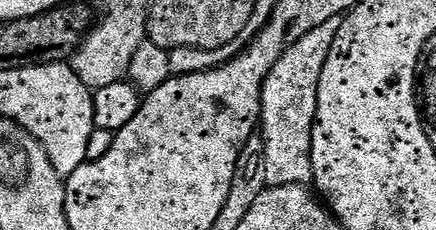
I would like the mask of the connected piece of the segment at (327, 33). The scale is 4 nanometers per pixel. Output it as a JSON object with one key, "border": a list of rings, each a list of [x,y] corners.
{"border":[[[336,16],[323,22],[323,26],[315,26],[311,34],[303,34],[303,38],[299,38],[299,42],[289,47],[267,74],[261,91],[259,135],[261,141],[265,143],[268,187],[313,184],[311,142],[313,124],[317,120],[319,78],[323,74],[323,66],[327,62],[331,42],[335,42],[335,34],[339,30],[341,21],[342,17]]]}

